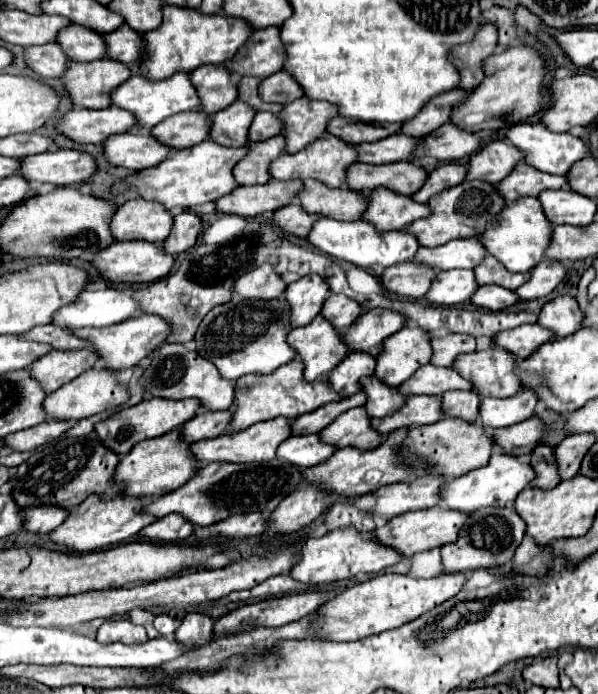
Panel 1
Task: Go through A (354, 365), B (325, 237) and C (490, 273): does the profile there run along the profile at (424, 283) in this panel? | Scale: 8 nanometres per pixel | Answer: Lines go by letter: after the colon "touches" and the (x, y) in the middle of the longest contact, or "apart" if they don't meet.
A: apart
B: touches (399, 263)
C: apart

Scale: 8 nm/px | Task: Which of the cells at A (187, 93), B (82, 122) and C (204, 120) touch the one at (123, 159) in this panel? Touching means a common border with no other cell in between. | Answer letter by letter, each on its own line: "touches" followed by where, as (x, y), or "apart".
A: touches (142, 130)
B: touches (117, 134)
C: touches (160, 141)

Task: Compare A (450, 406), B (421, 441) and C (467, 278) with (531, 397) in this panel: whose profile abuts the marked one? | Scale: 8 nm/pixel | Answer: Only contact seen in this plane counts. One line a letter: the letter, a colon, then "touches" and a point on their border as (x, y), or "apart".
A: touches (479, 409)
B: touches (484, 425)
C: apart

